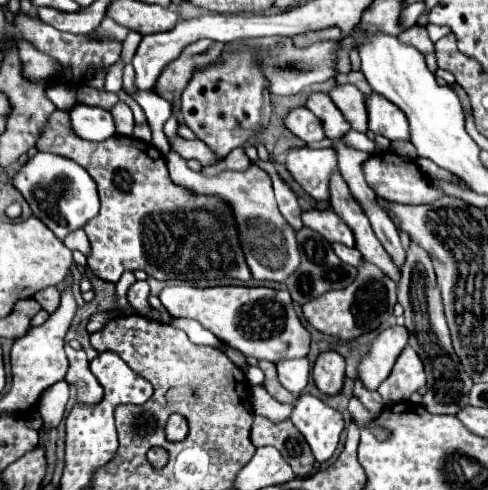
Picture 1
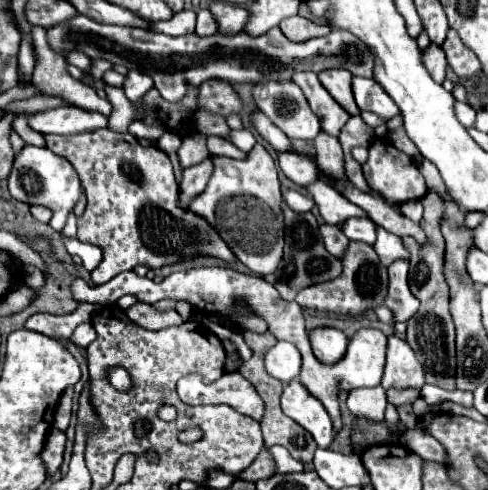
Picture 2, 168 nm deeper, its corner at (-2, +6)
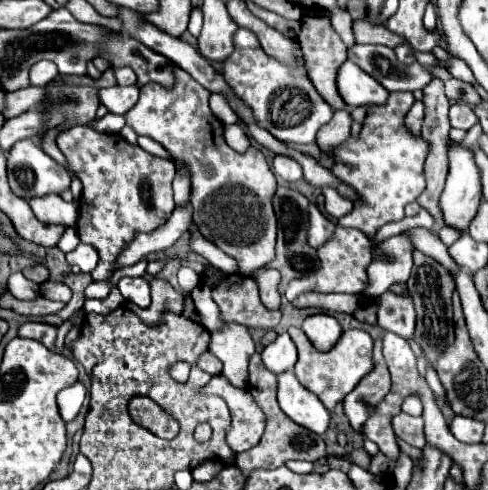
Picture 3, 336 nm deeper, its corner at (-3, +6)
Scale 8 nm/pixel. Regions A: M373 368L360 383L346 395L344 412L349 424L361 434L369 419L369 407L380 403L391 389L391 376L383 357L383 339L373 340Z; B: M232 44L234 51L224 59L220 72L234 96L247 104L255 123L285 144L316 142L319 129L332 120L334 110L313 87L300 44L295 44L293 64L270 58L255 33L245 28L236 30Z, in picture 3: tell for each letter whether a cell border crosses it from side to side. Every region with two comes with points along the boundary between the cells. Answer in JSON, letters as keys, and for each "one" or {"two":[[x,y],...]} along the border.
{"A":"one","B":"one"}

